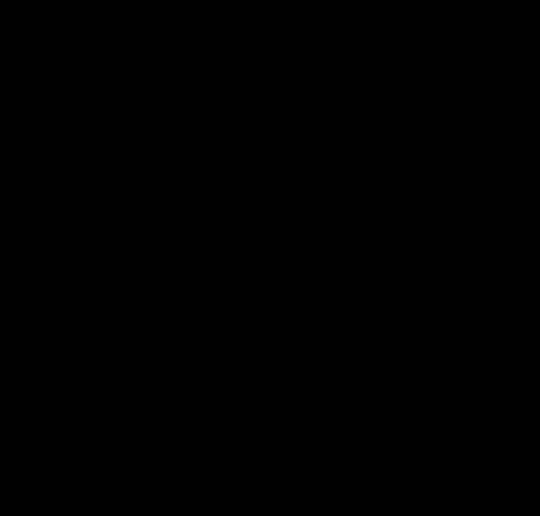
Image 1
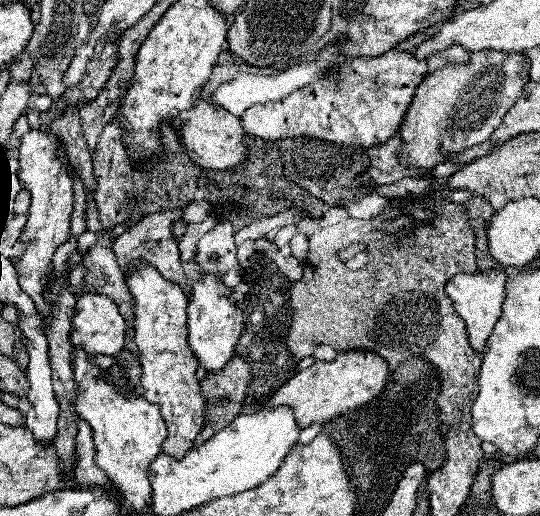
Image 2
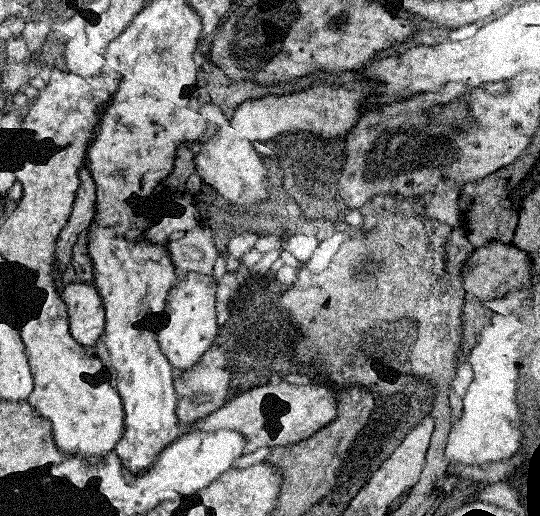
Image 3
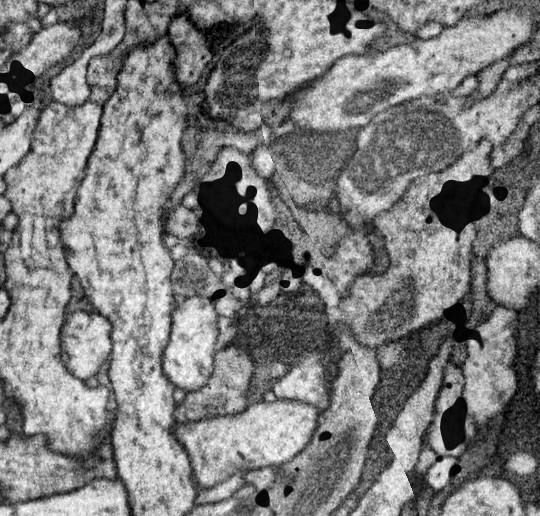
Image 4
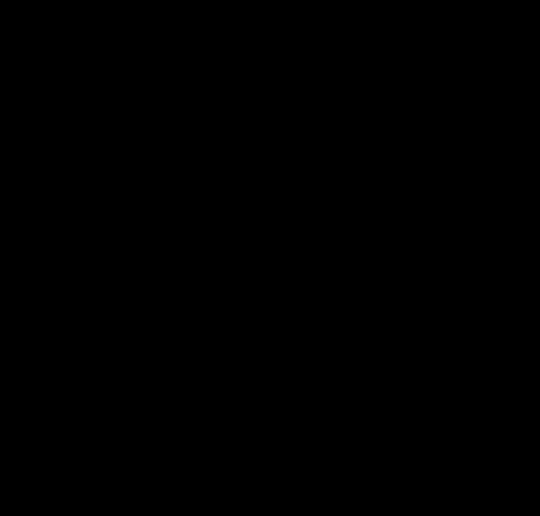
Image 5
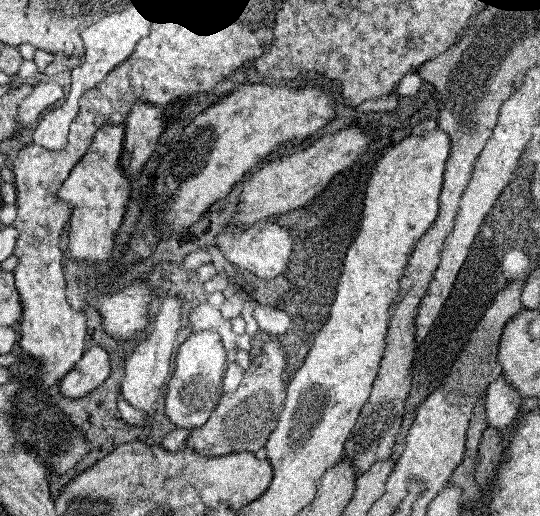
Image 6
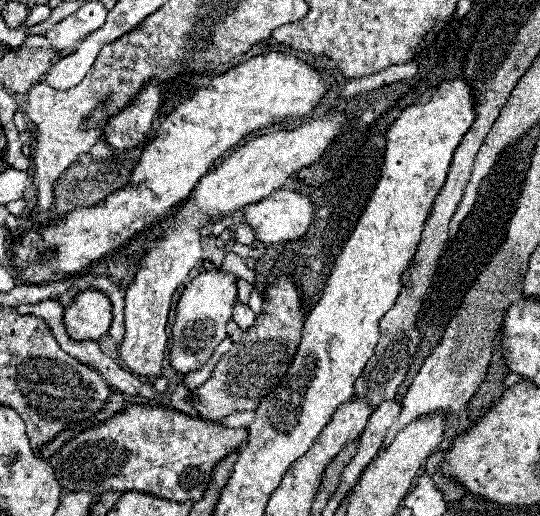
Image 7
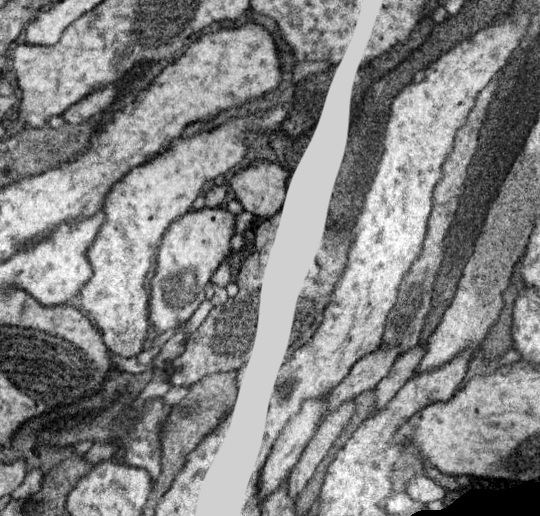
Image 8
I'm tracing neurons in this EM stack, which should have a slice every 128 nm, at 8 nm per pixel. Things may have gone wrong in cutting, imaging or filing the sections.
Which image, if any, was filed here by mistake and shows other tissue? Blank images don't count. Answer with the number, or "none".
none

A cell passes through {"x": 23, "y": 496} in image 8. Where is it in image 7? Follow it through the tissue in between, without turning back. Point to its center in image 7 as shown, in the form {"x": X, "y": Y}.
{"x": 73, "y": 511}

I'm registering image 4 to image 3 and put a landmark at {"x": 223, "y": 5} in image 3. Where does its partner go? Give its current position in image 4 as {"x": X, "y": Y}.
{"x": 221, "y": 35}

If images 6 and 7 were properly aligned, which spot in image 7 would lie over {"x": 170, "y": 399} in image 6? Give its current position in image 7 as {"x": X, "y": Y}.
{"x": 168, "y": 351}

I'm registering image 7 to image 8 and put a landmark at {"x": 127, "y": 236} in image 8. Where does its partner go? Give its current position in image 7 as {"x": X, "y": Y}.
{"x": 149, "y": 272}

